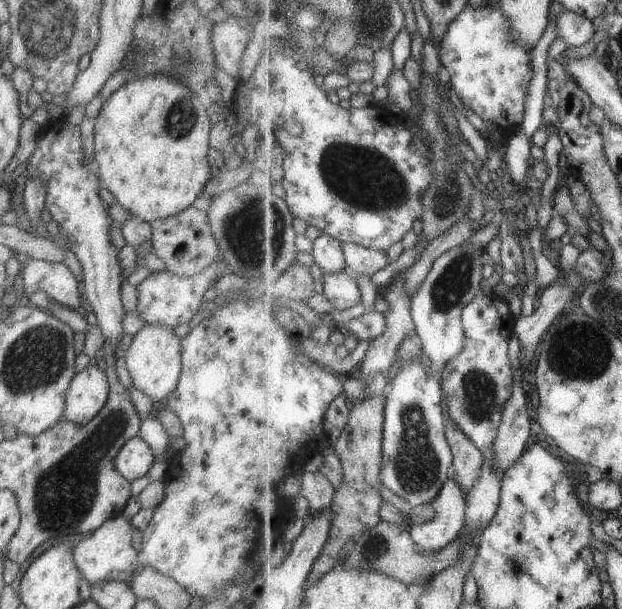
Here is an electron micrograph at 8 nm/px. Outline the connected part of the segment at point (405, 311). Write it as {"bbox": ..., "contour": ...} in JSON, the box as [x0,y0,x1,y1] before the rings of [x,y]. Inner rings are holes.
{"bbox":[360,274,417,398],"contour":[[[400,274],[399,279],[396,282],[393,282],[382,291],[382,297],[388,302],[388,310],[383,313],[386,317],[387,327],[385,328],[385,331],[379,335],[379,337],[376,337],[370,343],[370,346],[366,351],[365,358],[360,365],[360,377],[367,383],[365,398],[368,398],[373,394],[383,394],[387,392],[387,389],[389,388],[387,386],[387,375],[389,377],[389,369],[393,367],[393,361],[396,361],[397,359],[398,350],[408,336],[411,336],[412,334],[416,336],[417,334],[416,323],[411,309],[412,297],[407,295],[407,291],[405,291],[405,281],[400,278],[401,276],[402,275]]]}

